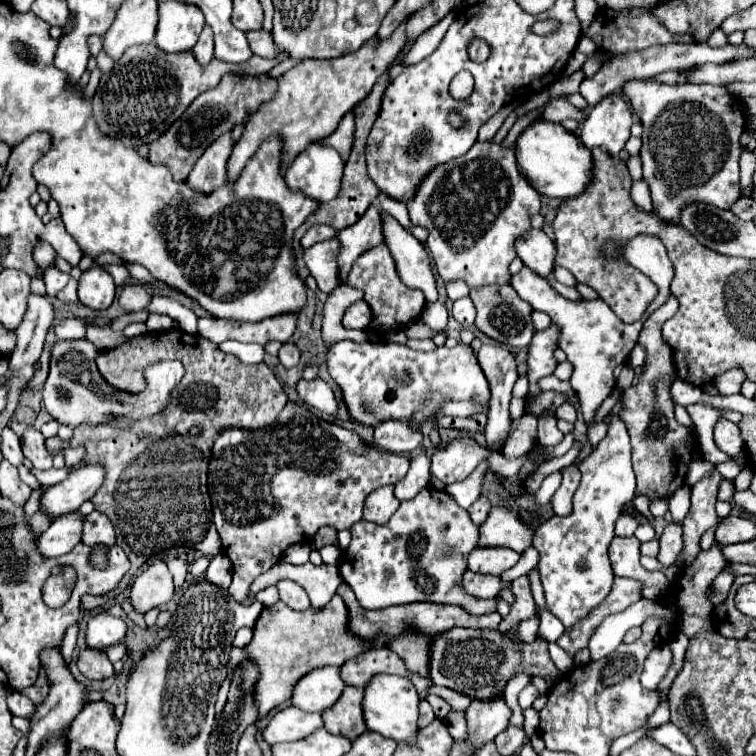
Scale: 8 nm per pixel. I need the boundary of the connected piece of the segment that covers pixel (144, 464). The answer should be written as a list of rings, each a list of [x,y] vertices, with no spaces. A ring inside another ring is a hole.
[[[180,328],[149,332],[131,338],[127,346],[97,354],[97,366],[103,378],[113,382],[115,388],[127,392],[139,392],[143,388],[143,370],[147,366],[159,360],[183,362],[185,376],[175,392],[171,392],[167,412],[151,420],[137,422],[125,432],[111,426],[79,426],[75,428],[71,442],[63,442],[59,436],[47,438],[45,442],[51,452],[57,448],[85,448],[83,460],[79,460],[69,474],[89,464],[105,466],[103,486],[99,486],[99,492],[95,492],[91,502],[97,512],[111,520],[117,544],[131,560],[129,578],[149,558],[173,546],[187,546],[205,556],[221,554],[221,542],[213,524],[213,510],[207,492],[211,448],[225,428],[265,428],[275,422],[287,404],[287,394],[267,364],[247,366],[235,356],[223,354],[217,344],[207,342],[205,338],[189,337],[188,345],[183,342],[182,336]]]

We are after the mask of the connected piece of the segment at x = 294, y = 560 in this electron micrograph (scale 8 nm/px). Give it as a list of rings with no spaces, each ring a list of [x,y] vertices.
[[[300,543],[294,546],[294,549],[296,549],[296,551],[291,552],[289,548],[285,550],[283,555],[283,560],[285,560],[285,562],[289,562],[289,564],[293,564],[293,566],[301,566],[309,562],[309,555],[311,552],[310,545]]]

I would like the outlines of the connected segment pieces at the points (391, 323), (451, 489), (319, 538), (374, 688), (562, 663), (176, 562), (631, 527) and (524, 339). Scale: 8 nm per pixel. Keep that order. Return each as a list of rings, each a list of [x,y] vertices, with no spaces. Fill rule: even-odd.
[[[385,244],[377,246],[375,250],[369,250],[367,254],[363,254],[355,262],[355,266],[347,278],[347,284],[353,288],[361,288],[365,292],[363,300],[371,308],[369,330],[375,334],[387,334],[393,330],[403,330],[409,322],[415,322],[425,308],[425,296],[419,290],[411,290],[399,282],[395,262],[393,262],[391,254],[387,252]]]
[[[489,460],[479,462],[479,466],[465,480],[449,484],[445,488],[445,492],[449,492],[459,506],[467,509],[483,494],[481,488],[483,488],[483,478],[485,478],[487,470],[489,470]]]
[[[319,530],[319,534],[313,538],[313,548],[317,548],[317,544],[337,544],[337,530]]]
[[[375,674],[369,684],[365,686],[363,696],[363,716],[369,730],[383,734],[385,738],[393,738],[397,742],[413,742],[417,732],[417,704],[419,694],[415,686],[403,678],[403,676],[391,676],[391,674]]]
[[[553,642],[553,644],[549,644],[549,652],[551,652],[551,656],[555,658],[555,666],[561,670],[561,672],[567,672],[569,668],[571,668],[571,658]]]
[[[173,558],[167,562],[169,566],[169,572],[173,574],[173,580],[175,580],[175,590],[179,592],[181,586],[185,584],[185,578],[187,578],[187,562],[181,560],[181,558]]]
[[[619,516],[617,524],[615,524],[615,536],[633,536],[637,530],[639,522],[631,516]]]
[[[485,286],[481,290],[471,290],[471,300],[477,308],[475,326],[489,338],[497,340],[505,346],[529,346],[533,338],[533,324],[531,324],[531,306],[523,302],[513,286]]]

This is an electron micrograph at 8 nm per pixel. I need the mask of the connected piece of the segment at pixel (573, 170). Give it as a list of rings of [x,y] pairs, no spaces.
[[[535,120],[529,124],[515,142],[515,156],[519,170],[533,184],[539,194],[553,198],[571,198],[585,190],[591,180],[591,152],[577,140],[575,134],[567,132],[561,124],[549,120]]]

